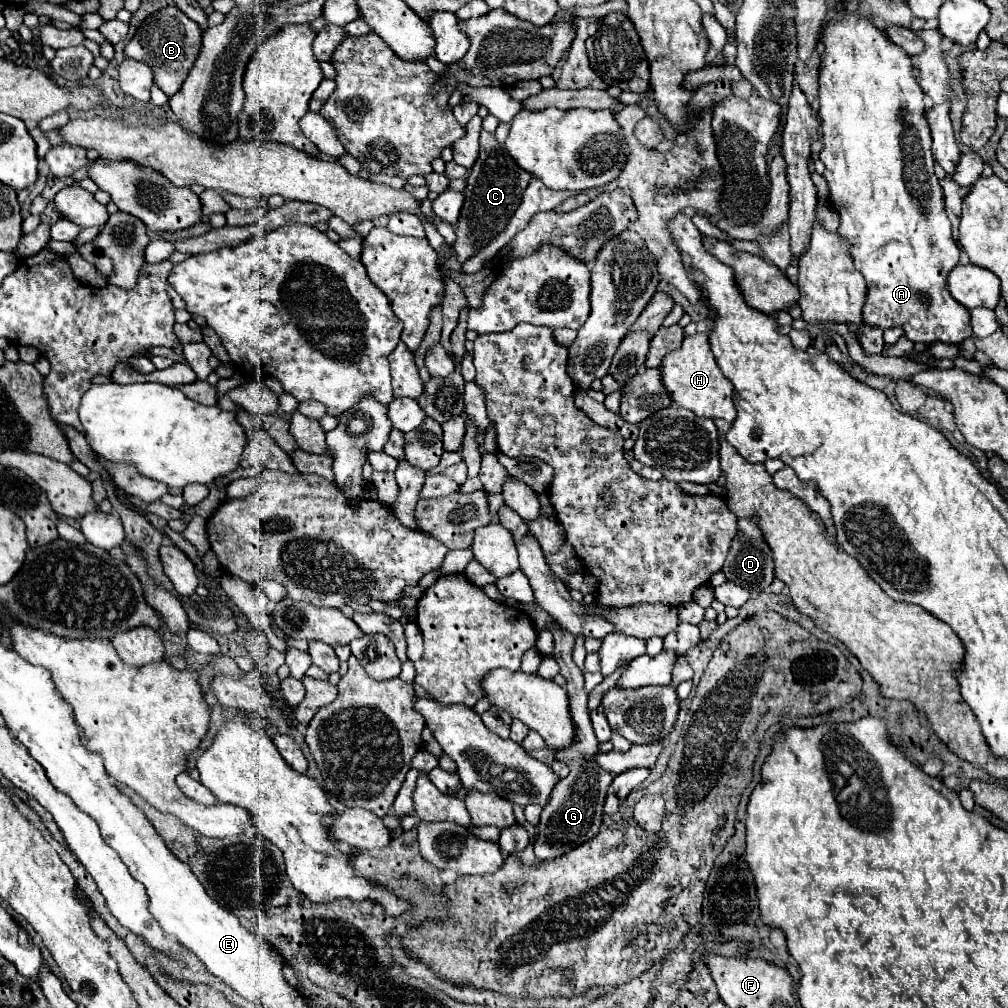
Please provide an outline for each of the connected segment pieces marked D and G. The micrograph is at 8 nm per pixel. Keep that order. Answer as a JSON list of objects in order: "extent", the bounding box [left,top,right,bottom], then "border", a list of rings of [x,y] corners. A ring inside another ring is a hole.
[{"extent":[722,520,774,590],"border":[[[738,520],[738,534],[732,540],[728,560],[722,572],[734,584],[746,590],[768,590],[774,580],[774,564],[768,544],[760,538],[756,520]]]},{"extent":[524,604,614,860],"border":[[[526,604],[524,612],[534,620],[538,630],[548,630],[554,636],[554,658],[560,666],[560,674],[564,678],[568,678],[566,692],[568,692],[568,698],[570,698],[570,714],[572,714],[572,720],[576,724],[576,740],[572,740],[570,746],[560,748],[556,752],[556,758],[568,764],[570,774],[554,786],[554,790],[550,794],[550,800],[542,810],[542,818],[540,818],[540,824],[538,824],[538,836],[536,836],[536,842],[534,842],[536,858],[538,860],[552,860],[552,858],[580,846],[584,840],[590,840],[592,836],[596,836],[596,832],[600,830],[600,824],[602,824],[604,798],[606,798],[608,786],[612,784],[614,776],[594,762],[594,756],[600,754],[600,750],[598,750],[598,740],[594,736],[590,714],[588,714],[588,692],[584,690],[584,674],[578,670],[578,666],[572,660],[572,646],[574,646],[574,640],[576,640],[574,634],[566,632],[538,604]]]}]

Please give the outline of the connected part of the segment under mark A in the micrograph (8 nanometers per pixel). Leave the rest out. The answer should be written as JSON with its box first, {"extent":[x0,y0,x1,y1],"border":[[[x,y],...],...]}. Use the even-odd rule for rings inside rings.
{"extent":[818,14,972,344],"border":[[[844,14],[842,18],[832,18],[826,22],[824,26],[824,34],[822,34],[822,42],[824,42],[824,54],[822,54],[822,70],[820,70],[820,94],[818,94],[818,116],[822,120],[822,152],[820,152],[820,160],[826,166],[824,178],[828,182],[828,190],[830,190],[830,204],[836,208],[838,216],[840,216],[840,226],[838,226],[838,234],[850,244],[848,254],[854,260],[856,270],[862,272],[862,276],[866,278],[868,284],[868,300],[864,304],[864,324],[874,326],[874,328],[894,328],[900,326],[904,330],[904,336],[912,342],[918,344],[930,344],[936,340],[944,340],[950,344],[962,344],[966,338],[972,336],[972,326],[970,326],[970,312],[958,304],[950,292],[946,290],[946,276],[948,272],[958,266],[958,256],[960,256],[960,248],[956,246],[954,238],[952,238],[952,230],[950,230],[950,220],[946,216],[944,210],[944,194],[940,188],[940,182],[934,174],[934,158],[932,158],[932,136],[930,136],[930,128],[928,122],[924,120],[924,92],[920,92],[920,86],[916,82],[916,78],[912,76],[912,62],[910,56],[904,54],[902,48],[896,48],[896,44],[888,44],[888,40],[884,40],[884,34],[874,26],[874,22],[870,18],[858,16],[858,14]]]}

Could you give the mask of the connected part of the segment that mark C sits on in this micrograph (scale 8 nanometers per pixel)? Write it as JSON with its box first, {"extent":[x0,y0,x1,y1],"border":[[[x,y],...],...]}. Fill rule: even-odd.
{"extent":[454,130,532,264],"border":[[[486,130],[480,132],[480,156],[470,170],[468,186],[464,190],[466,202],[464,202],[464,208],[462,208],[458,224],[456,224],[458,238],[454,244],[454,252],[456,252],[456,258],[460,264],[464,260],[468,260],[474,252],[478,252],[484,244],[488,244],[488,240],[492,240],[494,236],[498,236],[504,230],[512,212],[520,206],[520,196],[522,196],[524,188],[528,186],[530,178],[532,176],[528,172],[524,172],[512,160],[512,156],[508,156],[508,152],[498,144],[494,134],[490,134]]]}

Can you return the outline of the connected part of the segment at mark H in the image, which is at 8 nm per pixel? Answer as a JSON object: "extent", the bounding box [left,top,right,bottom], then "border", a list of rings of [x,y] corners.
{"extent":[660,332,736,424],"border":[[[706,332],[686,336],[682,346],[664,358],[664,364],[660,366],[660,370],[662,370],[662,380],[668,388],[668,394],[672,396],[676,406],[692,410],[694,414],[706,416],[712,420],[722,418],[728,424],[734,422],[736,408],[734,408],[734,400],[732,400],[732,384],[718,368],[714,356],[712,356],[710,338]]]}

